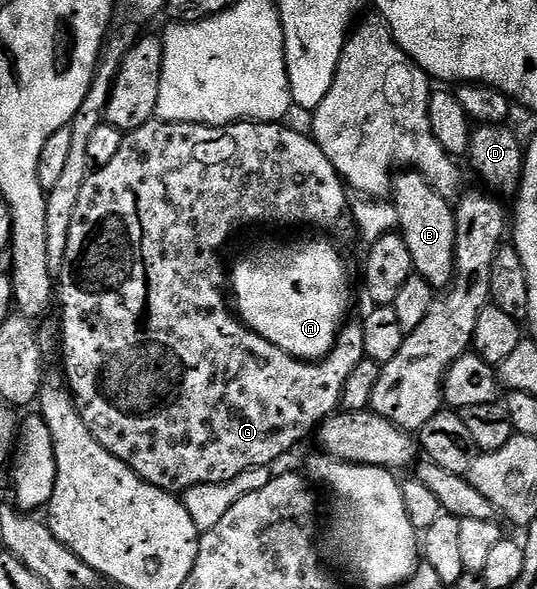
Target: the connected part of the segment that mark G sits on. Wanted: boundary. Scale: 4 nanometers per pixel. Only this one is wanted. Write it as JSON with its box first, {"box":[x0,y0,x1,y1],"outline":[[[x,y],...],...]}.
{"box":[59,119,366,495],"outline":[[[154,119],[148,121],[143,127],[139,127],[135,131],[125,134],[123,147],[119,147],[119,152],[115,154],[115,159],[111,159],[111,163],[107,163],[107,167],[93,169],[88,179],[83,183],[83,192],[79,195],[79,207],[75,207],[75,219],[71,219],[71,235],[67,243],[65,262],[59,274],[61,349],[65,352],[65,377],[69,380],[69,382],[67,382],[67,388],[69,392],[72,393],[74,401],[77,402],[79,415],[83,419],[83,423],[87,423],[87,431],[91,431],[91,435],[95,435],[95,439],[103,448],[111,451],[111,455],[115,455],[123,463],[127,463],[131,467],[131,471],[138,473],[147,483],[151,483],[160,489],[166,489],[168,493],[174,495],[183,495],[191,487],[199,487],[207,483],[227,483],[227,479],[235,479],[235,475],[243,475],[243,471],[251,471],[251,467],[273,465],[277,463],[277,460],[279,460],[284,453],[291,452],[300,441],[305,441],[308,437],[310,440],[310,438],[316,434],[320,425],[341,409],[341,400],[343,399],[345,384],[350,376],[354,374],[355,367],[359,367],[359,363],[366,360],[365,348],[363,347],[363,324],[360,320],[350,320],[348,323],[342,325],[341,334],[337,337],[337,342],[333,344],[333,350],[319,361],[300,361],[298,357],[287,355],[287,351],[283,351],[279,347],[267,343],[267,339],[263,339],[255,331],[247,328],[244,321],[242,321],[231,308],[231,301],[227,296],[227,265],[225,269],[225,261],[221,258],[221,248],[232,239],[233,233],[239,232],[240,229],[247,228],[248,225],[314,225],[317,231],[329,231],[325,229],[335,228],[344,217],[346,220],[347,186],[343,178],[335,171],[335,167],[331,167],[331,159],[327,159],[327,155],[323,155],[323,151],[312,137],[295,135],[295,131],[285,128],[284,124],[262,123],[259,121],[235,121],[232,125],[186,125],[184,121]]]}

